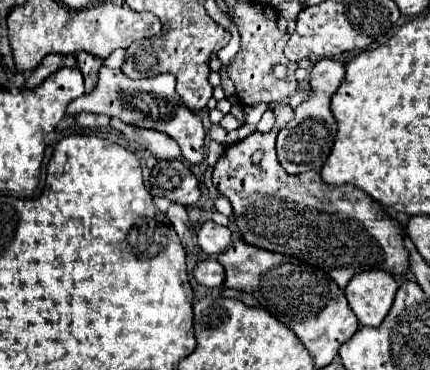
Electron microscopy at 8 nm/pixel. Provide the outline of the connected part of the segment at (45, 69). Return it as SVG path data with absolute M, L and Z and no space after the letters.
M48 54L38 68L32 70L32 74L26 78L26 88L36 88L42 80L46 80L50 74L54 74L56 70L64 68L64 66L76 66L76 58L74 56L62 56L62 54Z

